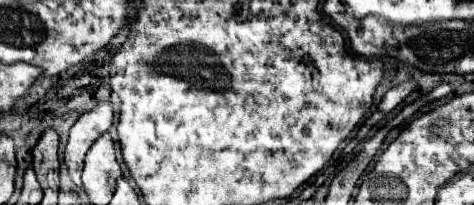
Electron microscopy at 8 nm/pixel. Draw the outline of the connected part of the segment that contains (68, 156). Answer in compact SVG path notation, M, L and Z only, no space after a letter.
M98 103L96 109L84 113L70 129L70 139L64 151L64 163L70 171L70 179L82 187L82 169L84 169L84 155L94 145L94 141L104 135L112 125L114 113L110 103Z

